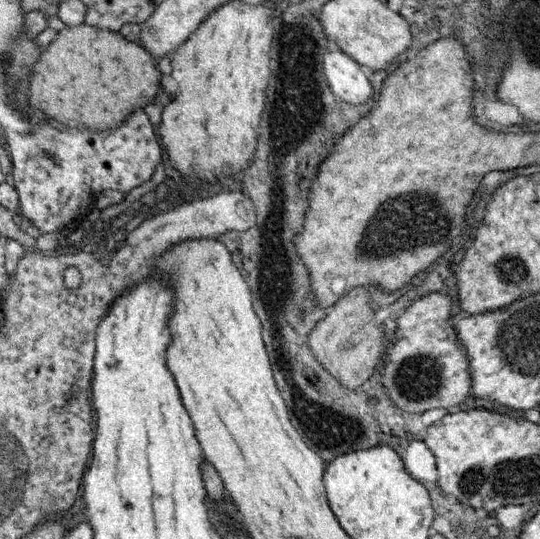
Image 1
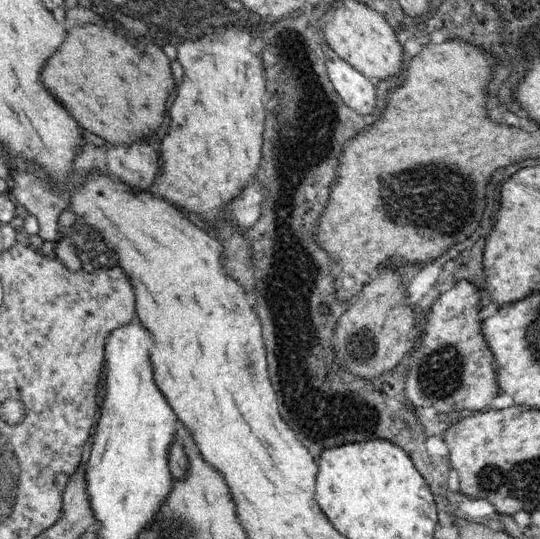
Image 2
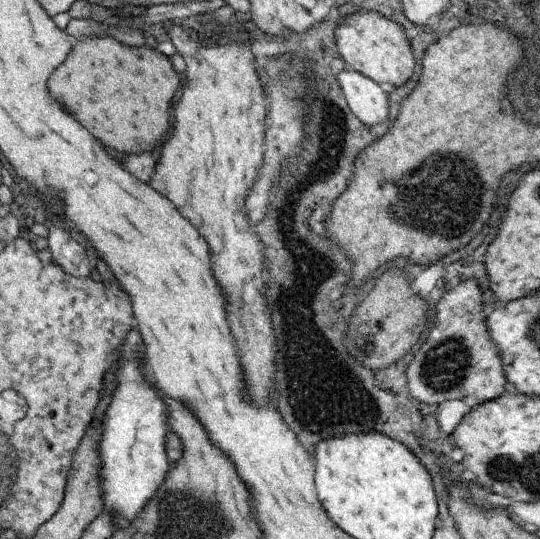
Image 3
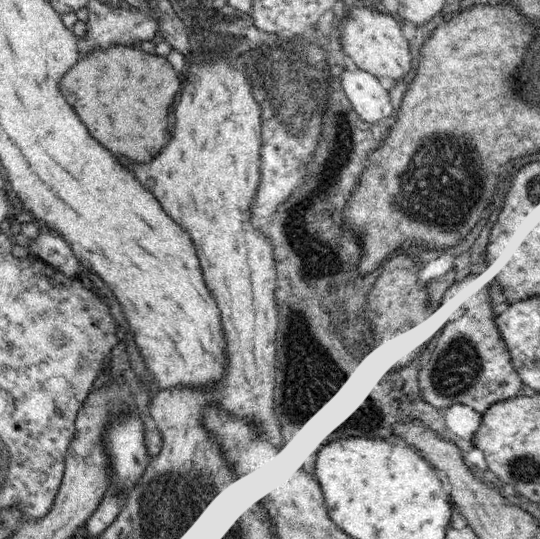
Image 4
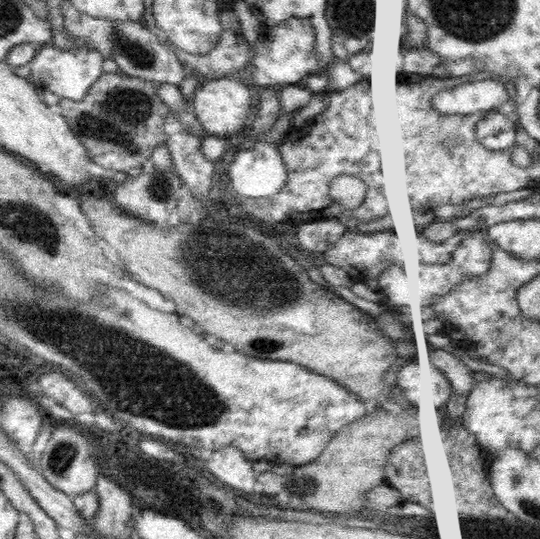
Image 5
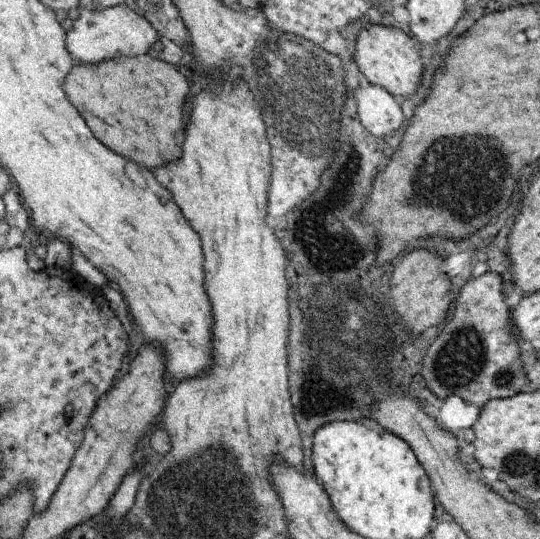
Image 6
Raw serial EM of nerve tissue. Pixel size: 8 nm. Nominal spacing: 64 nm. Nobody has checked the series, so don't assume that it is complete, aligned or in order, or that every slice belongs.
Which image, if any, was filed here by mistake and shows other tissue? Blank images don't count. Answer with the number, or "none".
5

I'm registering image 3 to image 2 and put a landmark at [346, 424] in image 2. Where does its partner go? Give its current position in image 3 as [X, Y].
[345, 422]

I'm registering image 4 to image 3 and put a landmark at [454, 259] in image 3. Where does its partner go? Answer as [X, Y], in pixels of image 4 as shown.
[446, 258]

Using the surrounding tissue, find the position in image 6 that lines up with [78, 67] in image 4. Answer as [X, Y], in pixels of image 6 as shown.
[73, 67]

